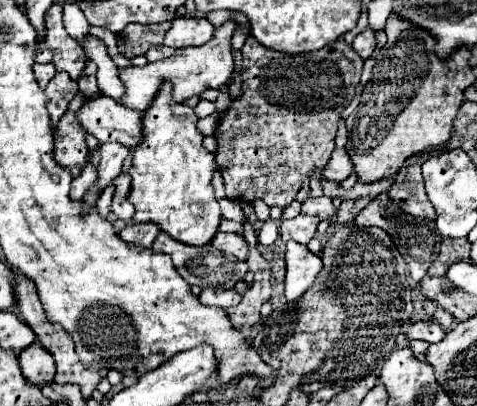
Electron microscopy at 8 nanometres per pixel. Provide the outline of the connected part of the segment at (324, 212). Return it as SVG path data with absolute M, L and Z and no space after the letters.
M318 196L318 198L308 198L302 202L302 212L320 216L320 218L332 218L336 214L336 208L332 206L332 200L328 196Z

